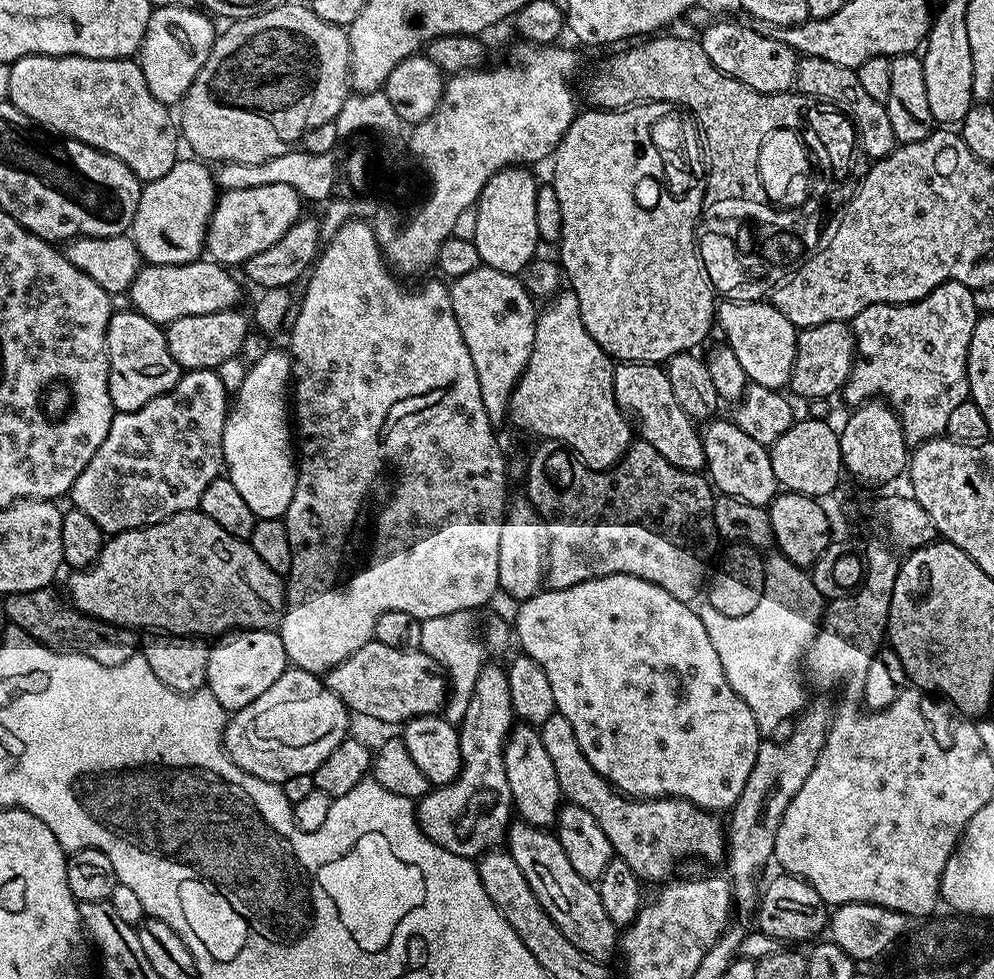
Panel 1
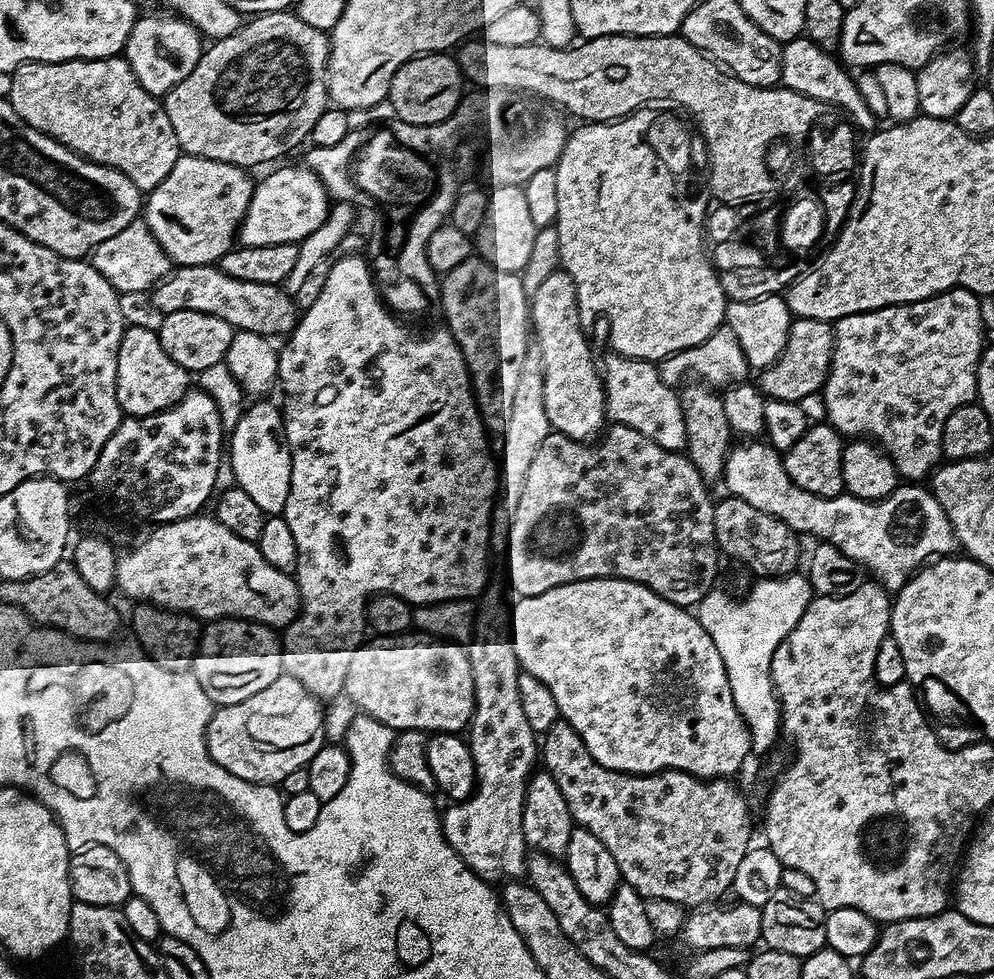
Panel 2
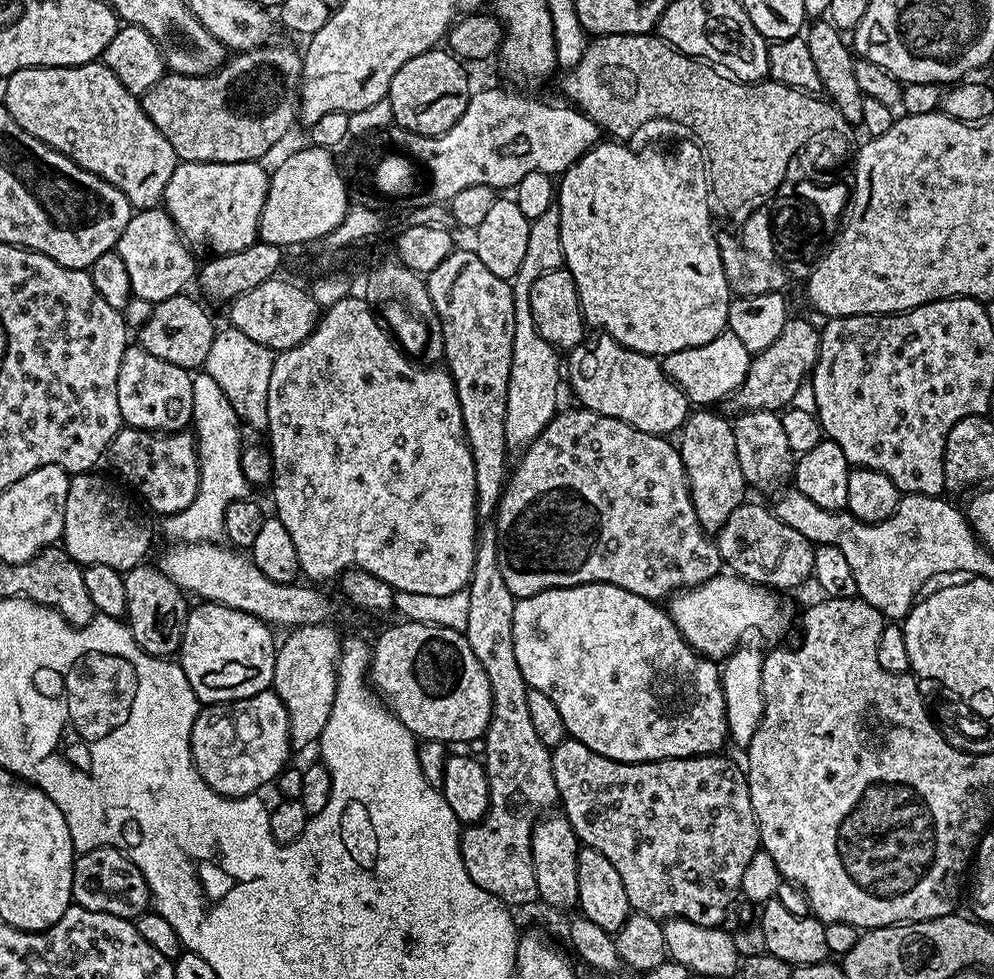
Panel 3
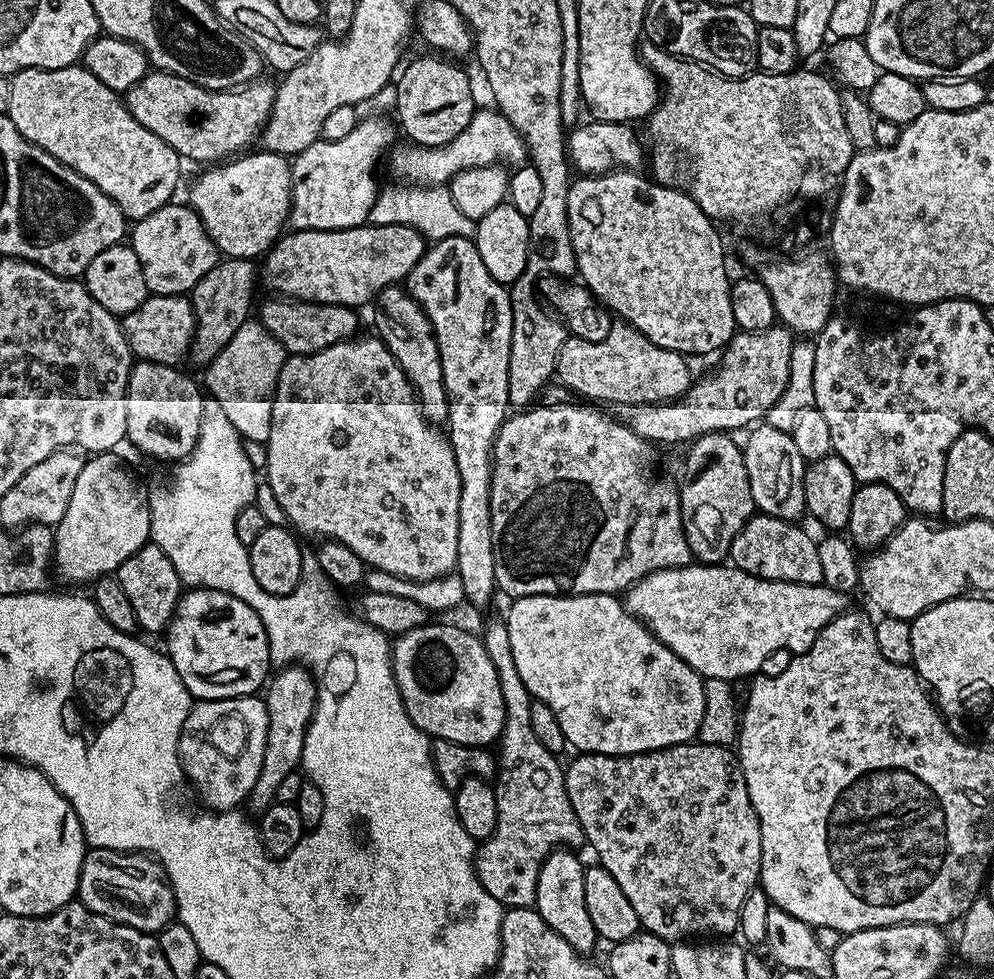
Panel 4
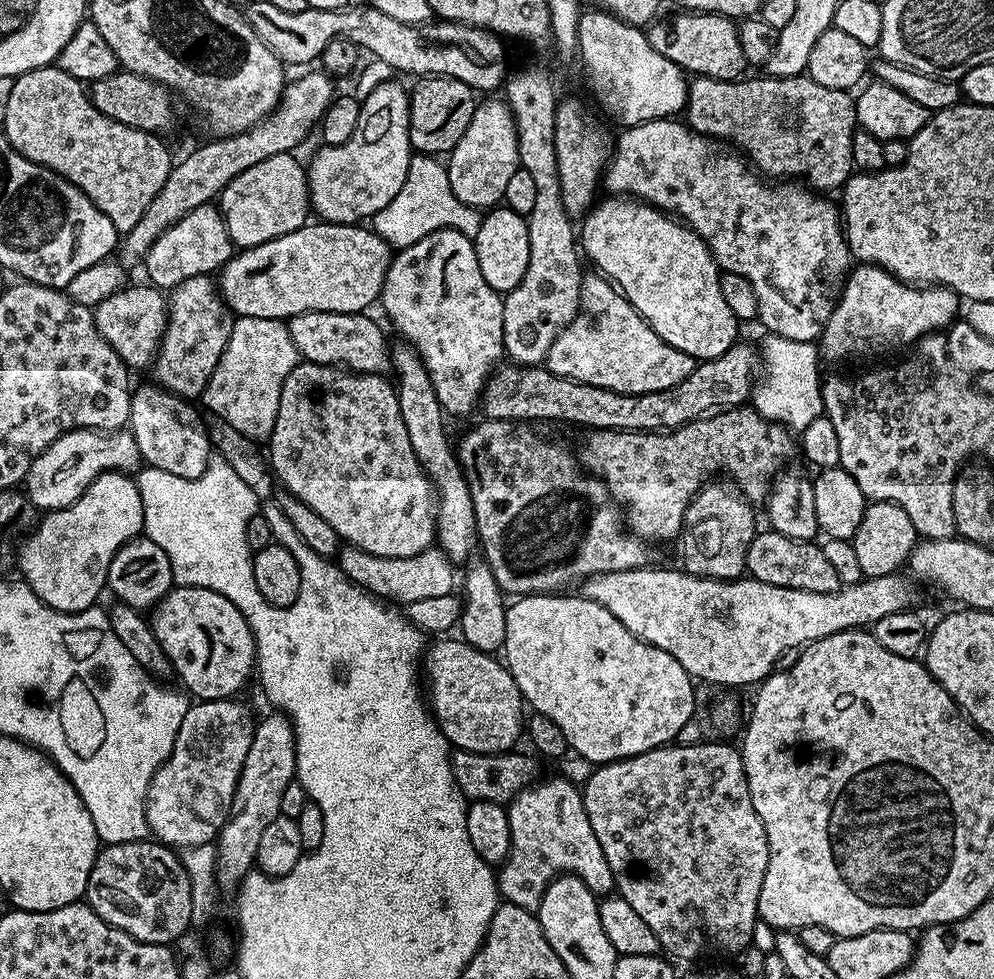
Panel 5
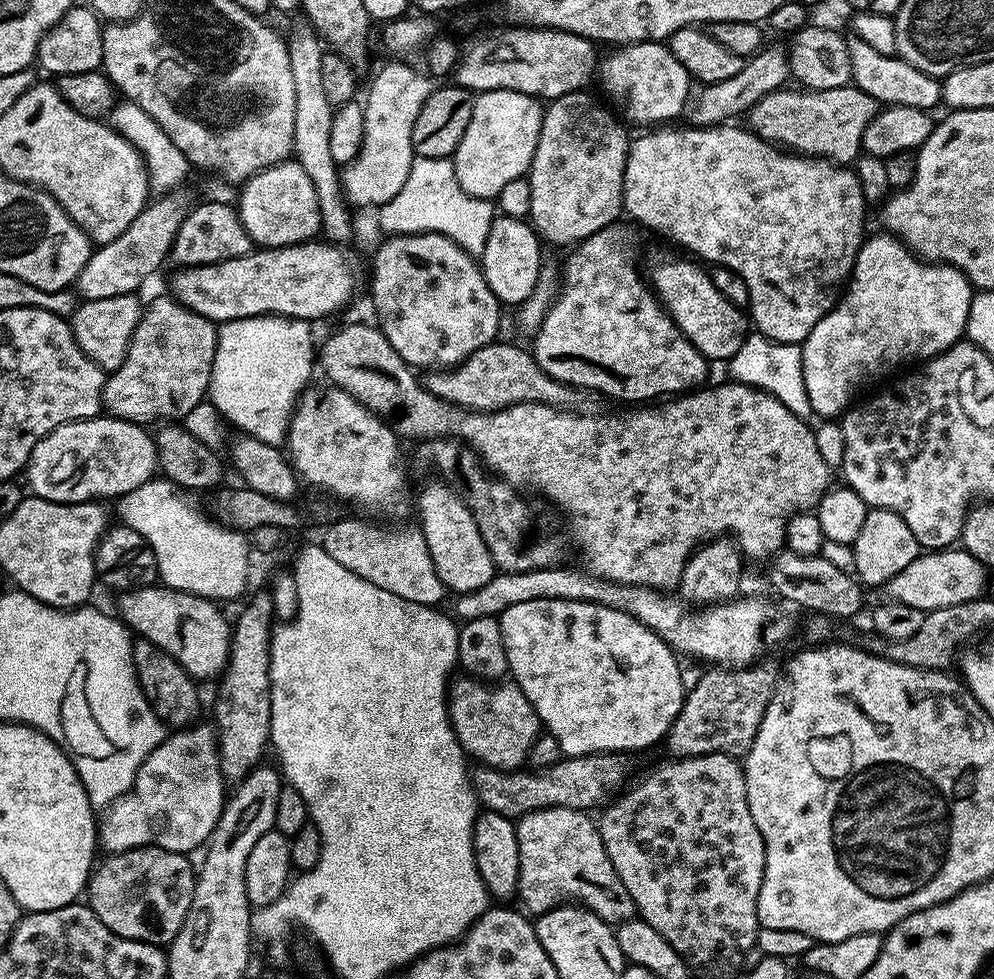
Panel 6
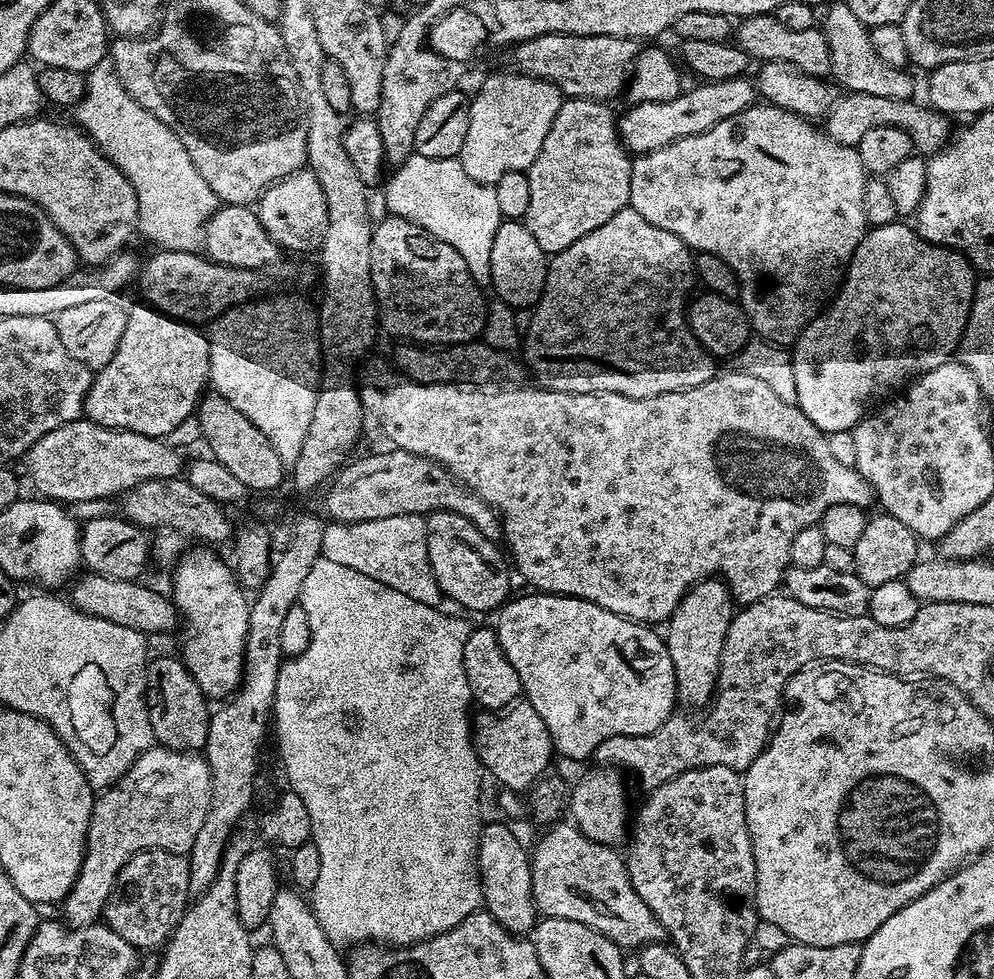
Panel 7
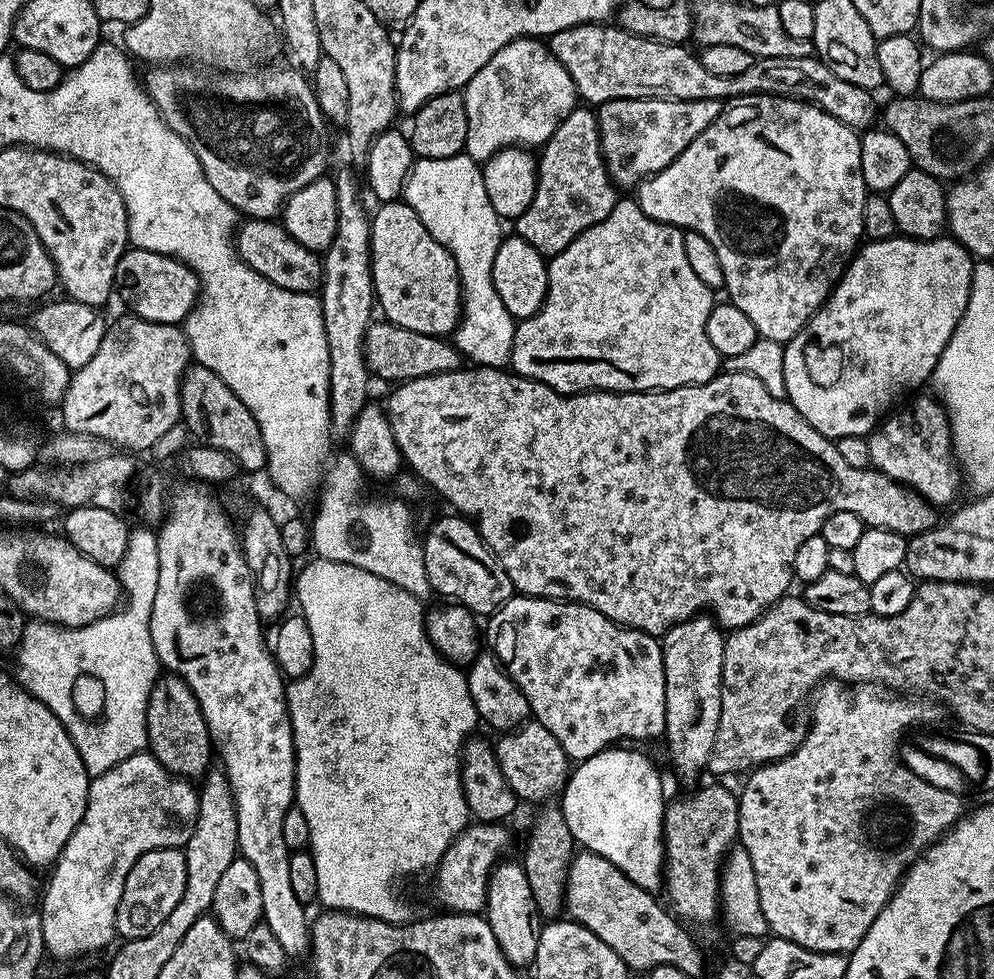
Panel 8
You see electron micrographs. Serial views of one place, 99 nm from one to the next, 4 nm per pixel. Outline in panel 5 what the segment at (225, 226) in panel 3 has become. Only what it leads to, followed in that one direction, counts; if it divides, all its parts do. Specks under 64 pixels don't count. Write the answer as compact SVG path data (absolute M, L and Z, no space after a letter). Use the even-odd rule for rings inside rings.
M292 152L274 154L274 158L266 158L258 162L258 166L242 170L238 178L231 180L220 191L218 207L237 249L253 248L262 242L270 242L309 223L308 173L305 165L299 164L294 157Z

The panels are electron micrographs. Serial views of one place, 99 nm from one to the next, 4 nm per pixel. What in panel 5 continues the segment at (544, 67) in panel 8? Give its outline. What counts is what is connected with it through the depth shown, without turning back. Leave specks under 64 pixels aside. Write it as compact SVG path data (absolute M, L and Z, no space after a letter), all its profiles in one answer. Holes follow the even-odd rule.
M488 98L485 102L477 103L476 109L474 110L474 118L470 118L470 126L466 126L466 134L462 134L462 138L458 138L458 142L452 147L452 151L447 153L446 156L446 167L448 170L448 177L450 178L450 190L454 190L455 196L458 197L458 202L466 202L466 206L475 208L477 210L491 210L503 201L504 195L506 194L506 185L510 182L510 178L517 170L520 169L520 154L518 152L518 134L516 133L516 120L512 116L512 111L508 109L507 103L503 99L492 100L496 98Z

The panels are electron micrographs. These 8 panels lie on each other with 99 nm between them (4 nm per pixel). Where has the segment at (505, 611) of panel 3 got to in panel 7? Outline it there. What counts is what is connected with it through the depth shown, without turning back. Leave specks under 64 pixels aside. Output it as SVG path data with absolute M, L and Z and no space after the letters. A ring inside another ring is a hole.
M557 822L545 827L540 836L540 841L530 852L532 862L532 898L536 901L536 910L541 917L553 916L554 918L566 918L570 922L582 922L590 926L590 930L598 930L610 942L614 942L621 950L639 950L645 944L654 944L665 939L664 927L658 922L658 918L642 902L638 896L638 890L628 877L628 865L625 857L616 853L615 847L607 844L599 844L592 841L577 828L572 822Z

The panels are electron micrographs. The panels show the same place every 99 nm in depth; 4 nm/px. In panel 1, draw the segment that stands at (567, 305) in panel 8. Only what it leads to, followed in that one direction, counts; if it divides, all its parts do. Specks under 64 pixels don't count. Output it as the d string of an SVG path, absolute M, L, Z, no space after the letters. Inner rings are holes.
M617 363L614 368L614 394L618 406L634 420L636 416L639 435L646 442L650 442L650 446L654 446L654 450L658 450L662 458L691 472L700 472L705 467L704 437L701 429L680 409L678 402L674 402L670 378L660 364Z

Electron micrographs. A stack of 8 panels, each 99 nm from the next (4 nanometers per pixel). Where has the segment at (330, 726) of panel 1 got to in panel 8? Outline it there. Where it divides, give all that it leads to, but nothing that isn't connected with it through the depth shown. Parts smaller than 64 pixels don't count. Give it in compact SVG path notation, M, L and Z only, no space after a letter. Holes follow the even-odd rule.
M148 750L135 752L130 758L118 762L118 766L103 772L101 776L91 777L88 786L88 805L82 814L82 822L78 822L74 834L70 834L70 838L66 842L66 846L61 850L56 863L51 865L50 873L52 872L52 877L48 880L48 889L44 892L44 901L38 905L40 921L42 922L42 934L44 935L44 946L51 955L53 952L56 956L84 956L87 952L96 952L99 948L106 947L111 940L114 940L116 936L116 907L122 898L122 886L126 886L126 874L130 874L134 862L138 862L138 858L142 858L142 854L146 854L150 850L158 850L159 848L183 849L190 838L190 834L194 834L200 798L197 789L195 787L191 788L188 784L191 783L187 779L173 776L172 773L167 772L152 757L151 751Z

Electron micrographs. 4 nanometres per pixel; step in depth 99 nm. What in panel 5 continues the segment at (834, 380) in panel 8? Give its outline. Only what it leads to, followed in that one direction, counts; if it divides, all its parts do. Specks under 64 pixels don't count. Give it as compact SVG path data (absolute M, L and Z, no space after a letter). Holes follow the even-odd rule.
M860 264L853 267L848 273L848 280L844 283L844 292L840 295L840 300L836 303L836 309L830 319L824 324L824 331L818 337L818 351L825 361L828 360L848 360L851 356L884 356L887 352L896 352L899 348L907 349L909 346L915 345L916 341L921 340L923 336L931 336L933 332L941 331L948 327L957 319L956 311L959 310L962 300L950 288L941 288L939 286L913 286L904 283L899 276L892 272L887 272L885 268L879 268L876 264Z

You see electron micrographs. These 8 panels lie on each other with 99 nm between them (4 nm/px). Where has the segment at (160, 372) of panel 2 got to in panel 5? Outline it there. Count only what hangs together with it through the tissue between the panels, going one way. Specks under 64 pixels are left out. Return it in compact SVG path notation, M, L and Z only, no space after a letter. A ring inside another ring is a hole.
M147 382L132 392L132 405L127 427L138 442L140 459L147 467L158 467L179 478L198 478L214 455L213 441L208 441L208 428L191 399L176 396L155 383Z

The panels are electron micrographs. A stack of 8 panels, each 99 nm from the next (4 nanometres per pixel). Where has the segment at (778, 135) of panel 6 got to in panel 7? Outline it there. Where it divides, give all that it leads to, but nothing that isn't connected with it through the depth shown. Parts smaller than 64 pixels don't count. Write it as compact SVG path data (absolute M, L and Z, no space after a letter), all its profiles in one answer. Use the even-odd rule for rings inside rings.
M848 92L837 99L836 105L828 111L826 131L836 142L855 146L862 142L862 134L866 130L874 130L878 126L894 126L906 130L912 139L913 149L920 154L931 154L940 151L953 135L953 121L943 112L937 112L931 106L919 108L915 99L899 100L898 98L877 98L875 94L858 94Z

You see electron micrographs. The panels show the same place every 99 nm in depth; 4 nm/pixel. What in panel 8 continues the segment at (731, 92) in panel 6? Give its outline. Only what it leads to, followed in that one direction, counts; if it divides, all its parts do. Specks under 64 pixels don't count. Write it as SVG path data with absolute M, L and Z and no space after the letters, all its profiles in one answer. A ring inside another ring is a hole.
M615 100L599 105L600 145L612 183L632 190L649 176L658 174L670 166L721 111L719 100Z

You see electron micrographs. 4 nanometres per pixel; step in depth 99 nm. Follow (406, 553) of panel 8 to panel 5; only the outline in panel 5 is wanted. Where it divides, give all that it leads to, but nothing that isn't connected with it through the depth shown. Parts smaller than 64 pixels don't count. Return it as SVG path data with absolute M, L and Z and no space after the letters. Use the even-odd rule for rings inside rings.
M344 546L338 553L338 567L358 587L364 588L385 602L395 602L400 606L419 602L422 598L439 598L442 594L452 592L454 588L453 561L436 546L427 548L422 554L414 554L410 558L386 558L378 554L370 554L361 548Z

